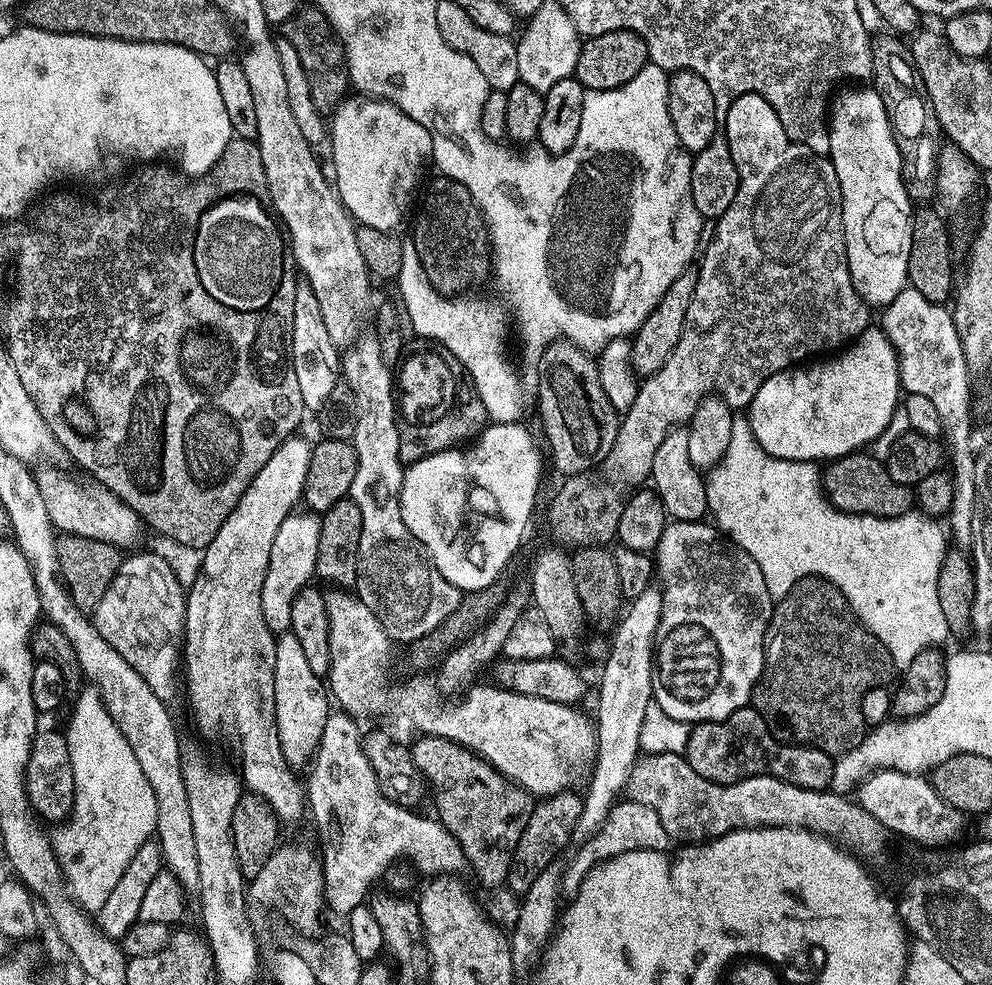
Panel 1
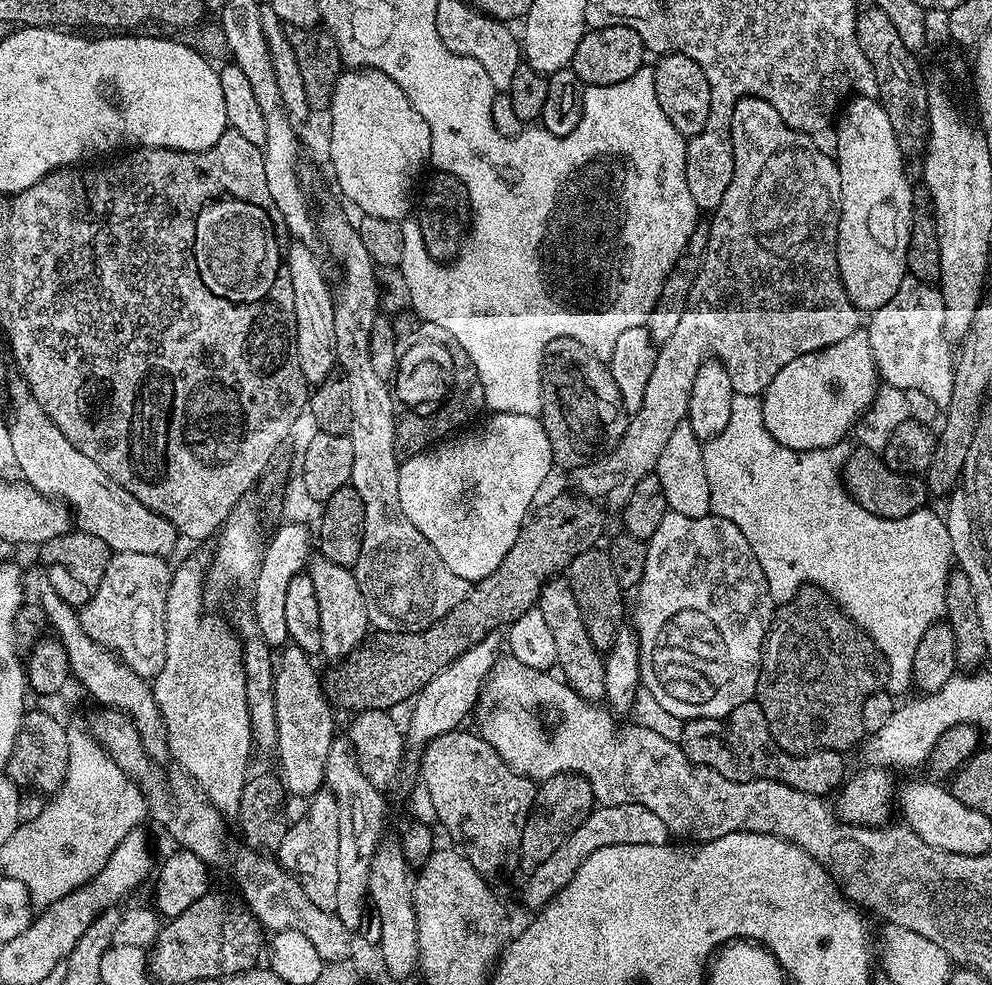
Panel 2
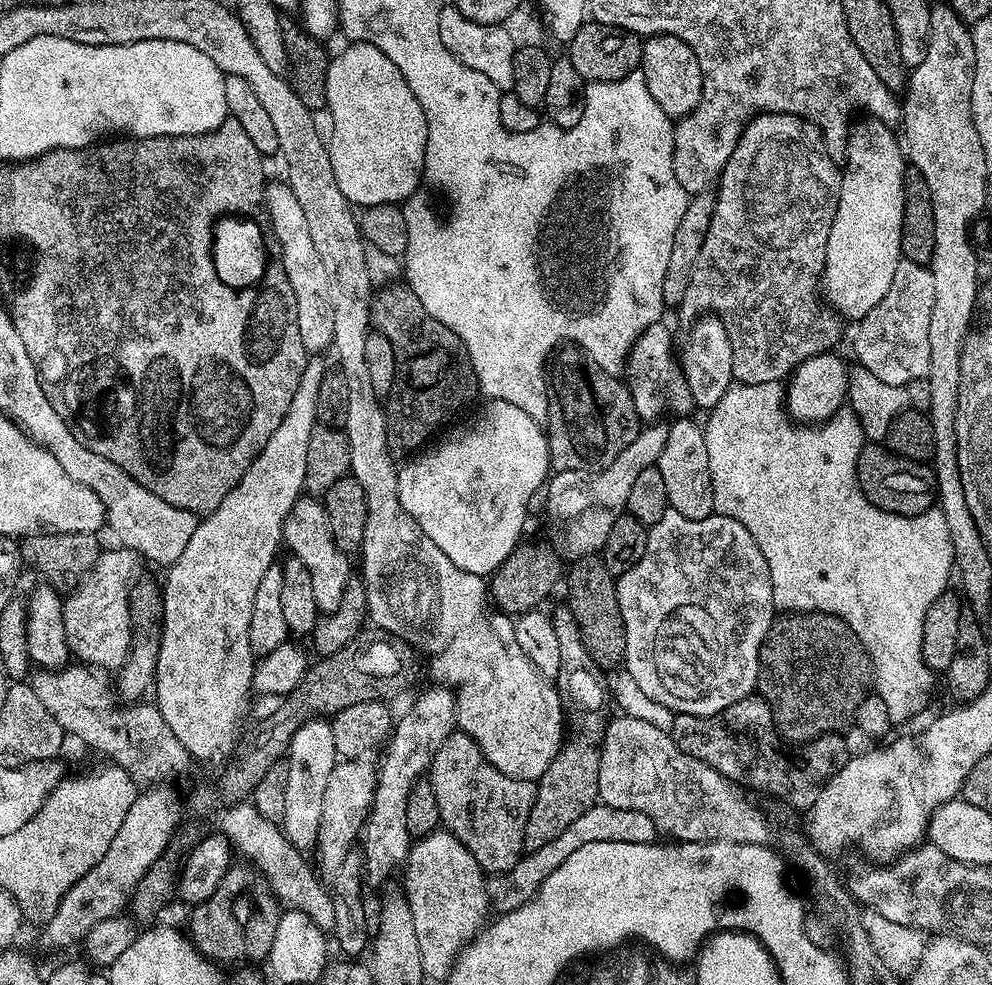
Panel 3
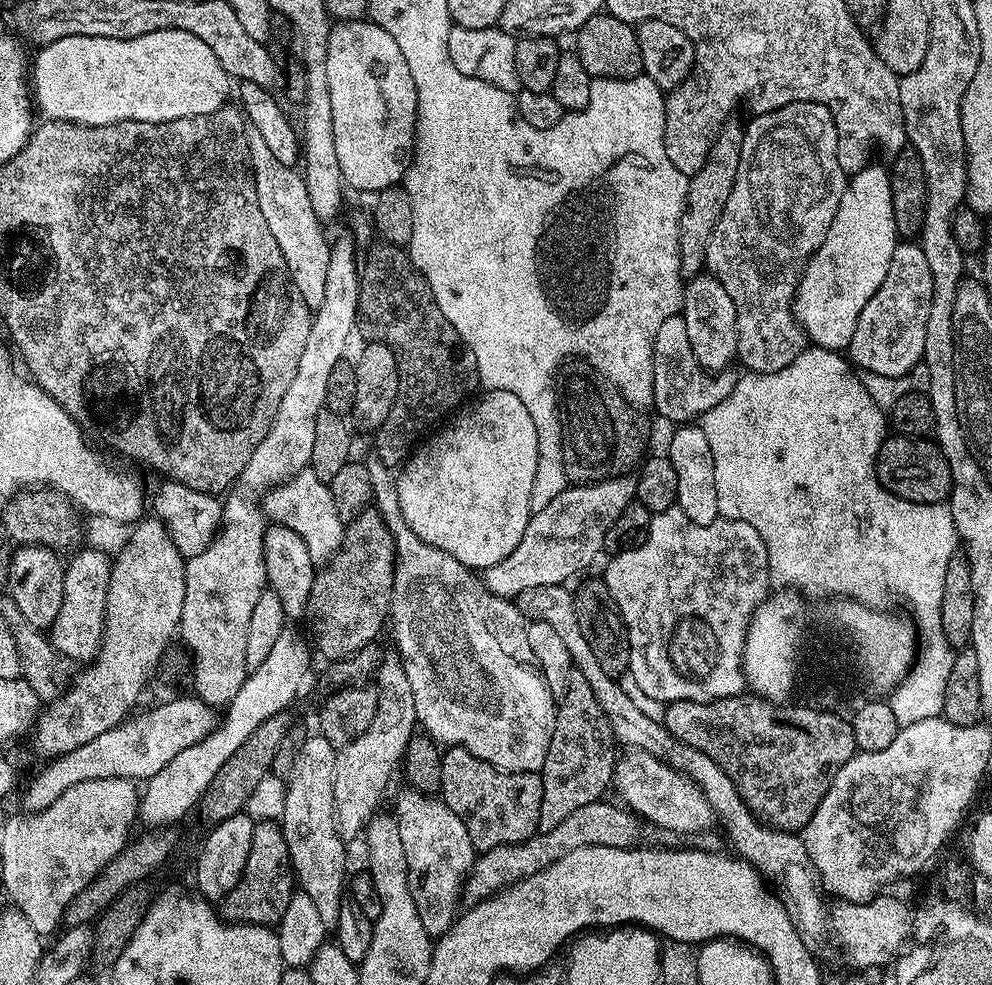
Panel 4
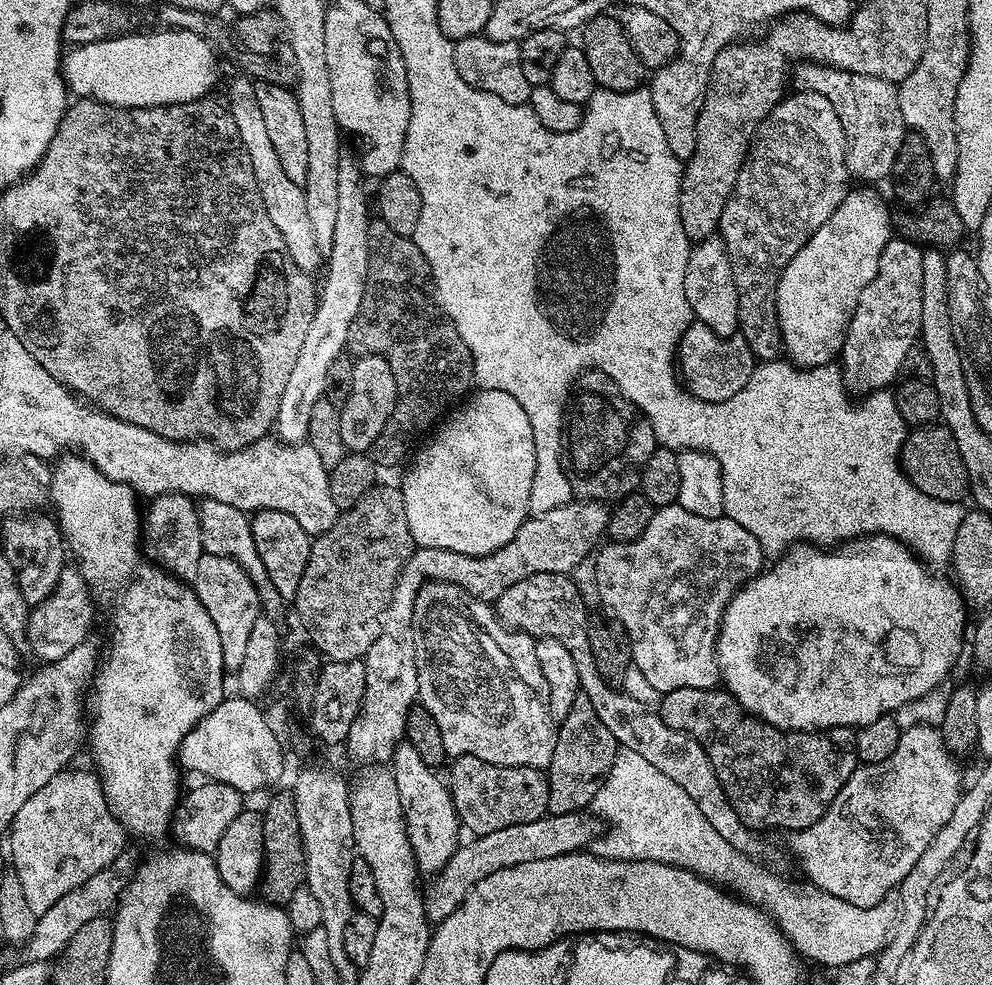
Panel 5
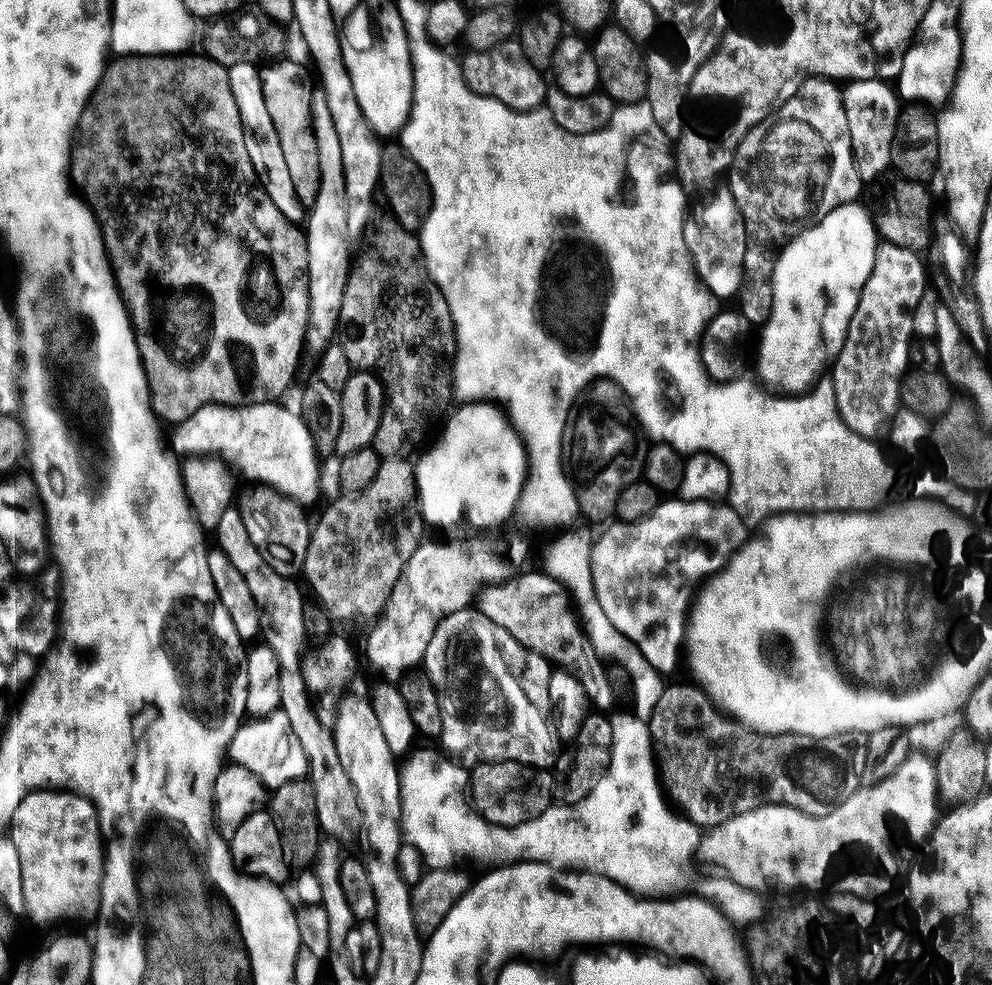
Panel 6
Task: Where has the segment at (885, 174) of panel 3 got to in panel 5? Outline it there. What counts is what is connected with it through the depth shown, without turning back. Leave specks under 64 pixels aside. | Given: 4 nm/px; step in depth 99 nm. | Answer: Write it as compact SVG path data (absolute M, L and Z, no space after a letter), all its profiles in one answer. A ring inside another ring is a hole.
M856 186L848 191L838 210L834 210L834 214L830 214L825 224L808 239L806 246L802 246L798 254L794 254L794 258L780 275L776 287L776 317L780 323L780 342L783 355L788 355L796 368L810 369L831 364L839 357L852 315L858 306L858 298L874 278L878 270L878 258L882 258L882 250L893 235L893 217L888 217L888 208L884 205L883 198L872 188L875 187Z

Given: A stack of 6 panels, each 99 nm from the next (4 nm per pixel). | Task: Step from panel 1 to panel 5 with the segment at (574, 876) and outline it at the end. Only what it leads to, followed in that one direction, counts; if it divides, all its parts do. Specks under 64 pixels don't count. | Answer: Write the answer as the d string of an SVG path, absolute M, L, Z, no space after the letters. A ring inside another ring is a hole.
M567 812L557 816L544 815L534 822L522 822L518 826L506 826L502 830L494 830L494 834L477 836L461 843L450 862L423 889L424 916L429 925L442 923L454 910L462 906L462 902L482 882L482 878L490 878L494 870L506 870L510 866L522 866L522 862L538 862L542 858L558 858L562 854L579 852L587 849L602 830L601 823L595 815L583 812Z

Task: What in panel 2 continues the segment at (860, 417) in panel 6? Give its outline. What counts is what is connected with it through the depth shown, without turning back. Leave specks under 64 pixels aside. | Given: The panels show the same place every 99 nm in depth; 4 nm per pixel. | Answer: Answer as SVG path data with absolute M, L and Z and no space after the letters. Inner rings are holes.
M905 275L904 281L898 286L898 294L894 294L890 302L886 302L867 317L866 331L879 379L885 385L901 389L922 390L922 394L934 398L934 402L941 410L947 409L947 404L953 403L952 391L956 376L954 356L952 360L951 354L948 353L949 341L944 339L944 299L940 297L939 287Z

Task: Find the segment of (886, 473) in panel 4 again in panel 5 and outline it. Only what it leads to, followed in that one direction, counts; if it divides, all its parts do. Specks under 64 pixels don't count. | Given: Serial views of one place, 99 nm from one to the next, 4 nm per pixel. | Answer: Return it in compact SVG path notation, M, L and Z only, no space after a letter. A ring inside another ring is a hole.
M943 424L921 425L911 429L900 450L900 464L913 486L935 503L952 504L969 497L971 484L968 471L961 460L952 431Z

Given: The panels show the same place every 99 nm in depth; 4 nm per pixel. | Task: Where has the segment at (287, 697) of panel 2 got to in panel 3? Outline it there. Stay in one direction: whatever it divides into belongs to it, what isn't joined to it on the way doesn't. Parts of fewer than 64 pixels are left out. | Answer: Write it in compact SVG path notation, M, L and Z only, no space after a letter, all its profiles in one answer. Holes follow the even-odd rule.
M327 719L308 720L292 736L288 744L286 759L289 773L285 788L285 812L282 817L282 831L295 848L315 849L319 838L319 824L322 812L323 794L326 782L334 770L338 757L334 746L334 730Z

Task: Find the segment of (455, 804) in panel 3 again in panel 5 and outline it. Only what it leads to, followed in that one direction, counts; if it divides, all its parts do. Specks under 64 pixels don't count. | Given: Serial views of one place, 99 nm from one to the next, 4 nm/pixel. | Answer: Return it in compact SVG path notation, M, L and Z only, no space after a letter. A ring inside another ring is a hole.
M457 756L451 761L452 769L446 775L446 783L452 791L456 815L473 837L494 834L506 826L518 826L522 822L534 822L548 810L548 778L538 768L515 768L482 762L482 758Z

